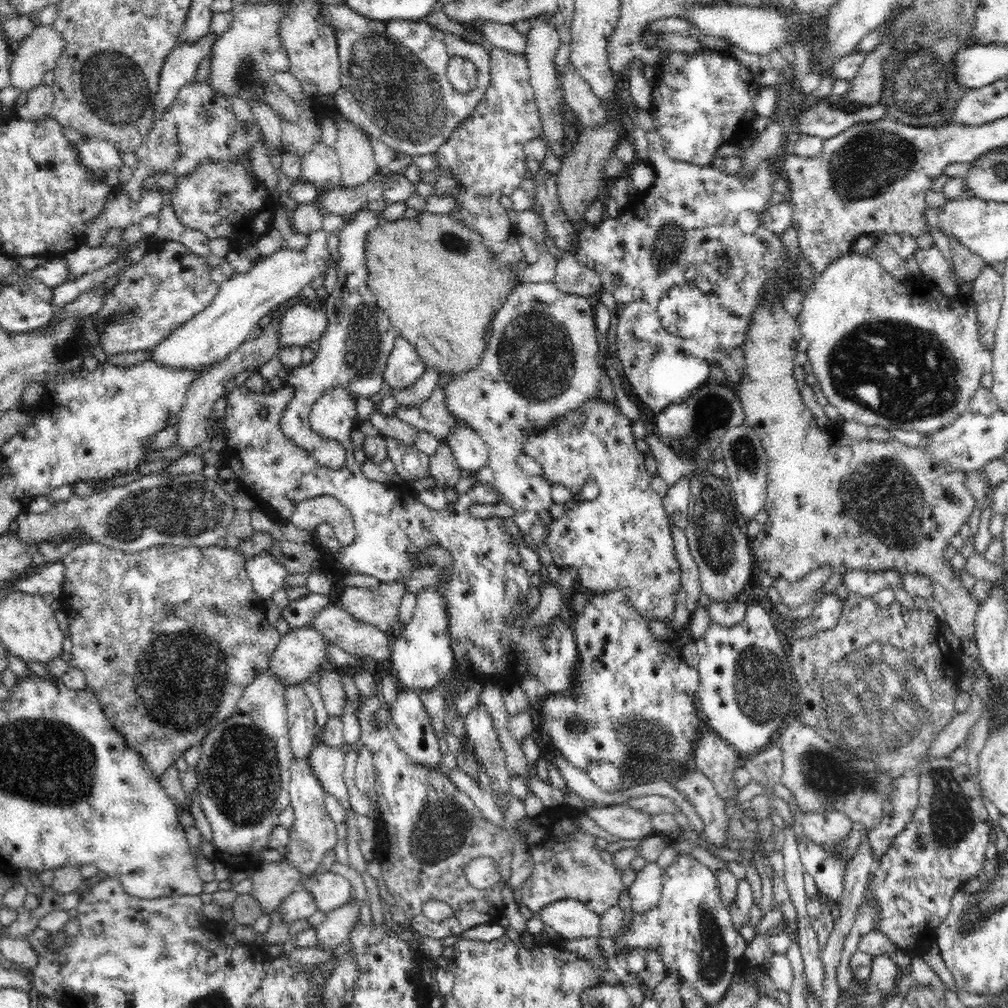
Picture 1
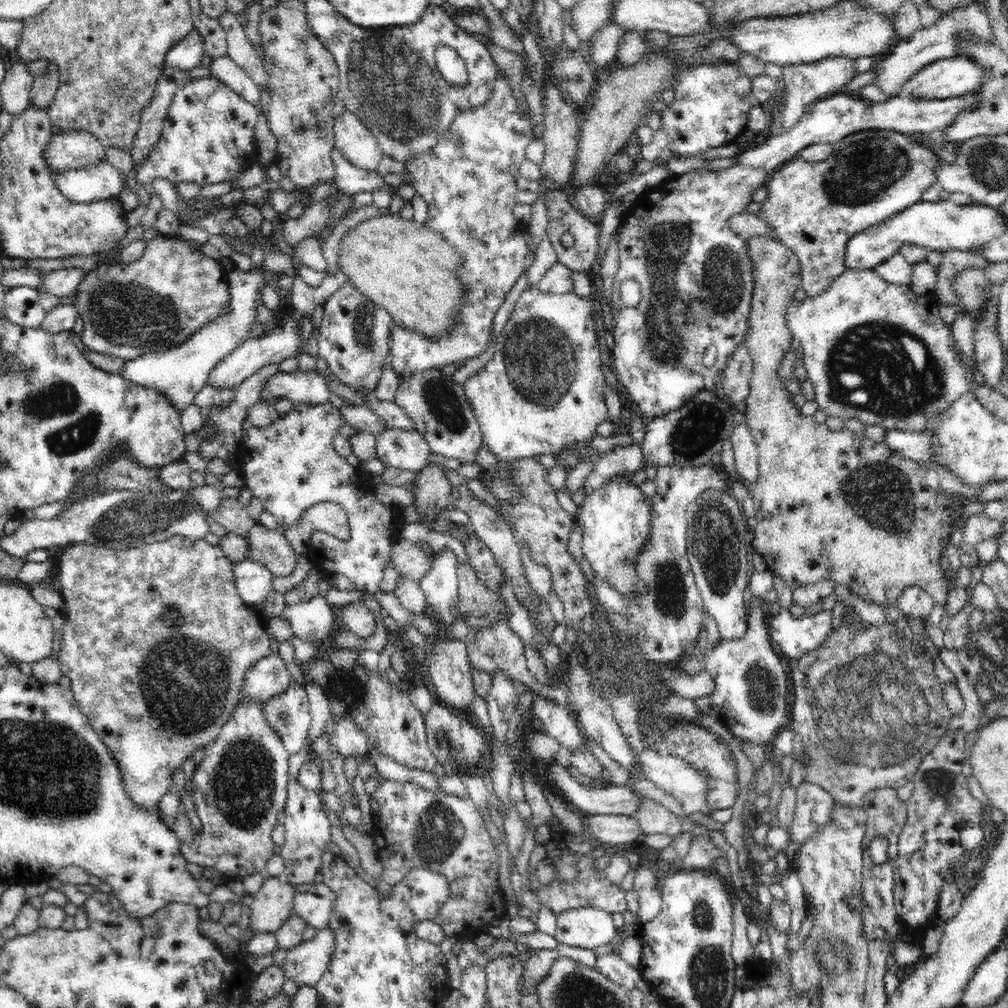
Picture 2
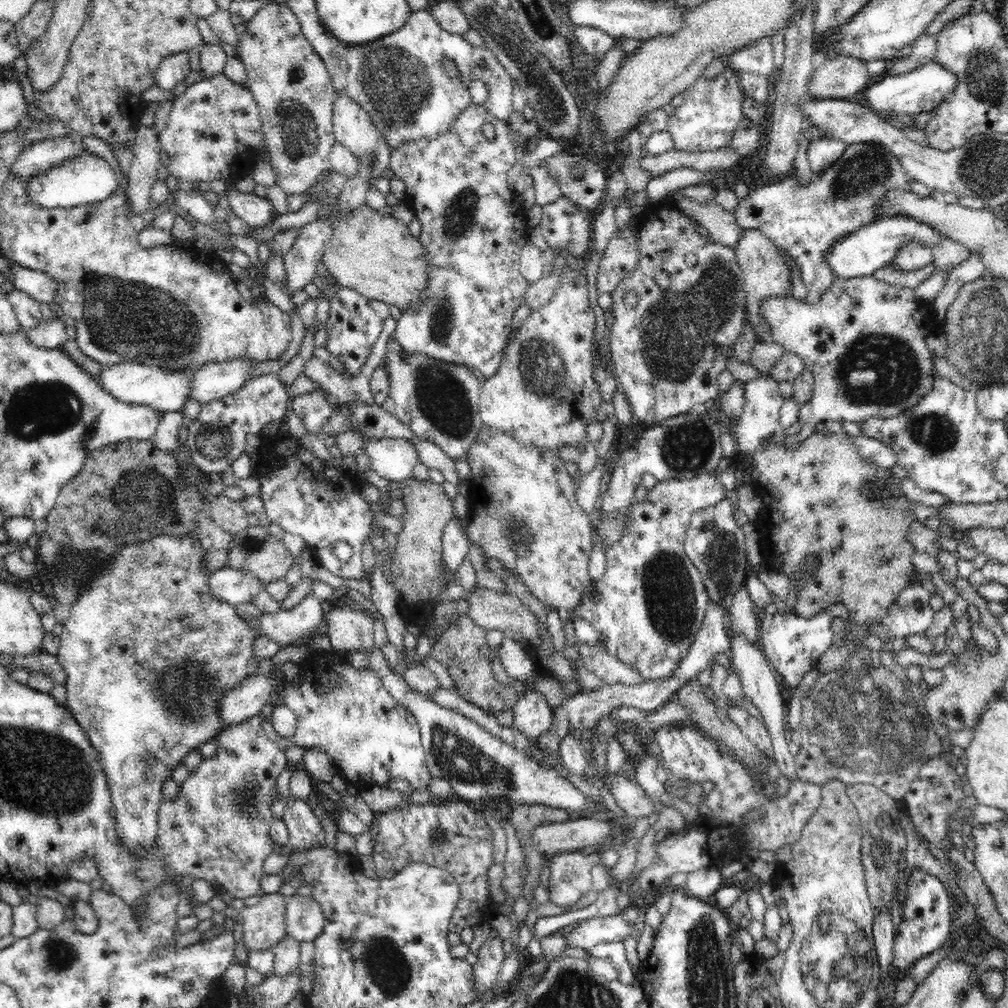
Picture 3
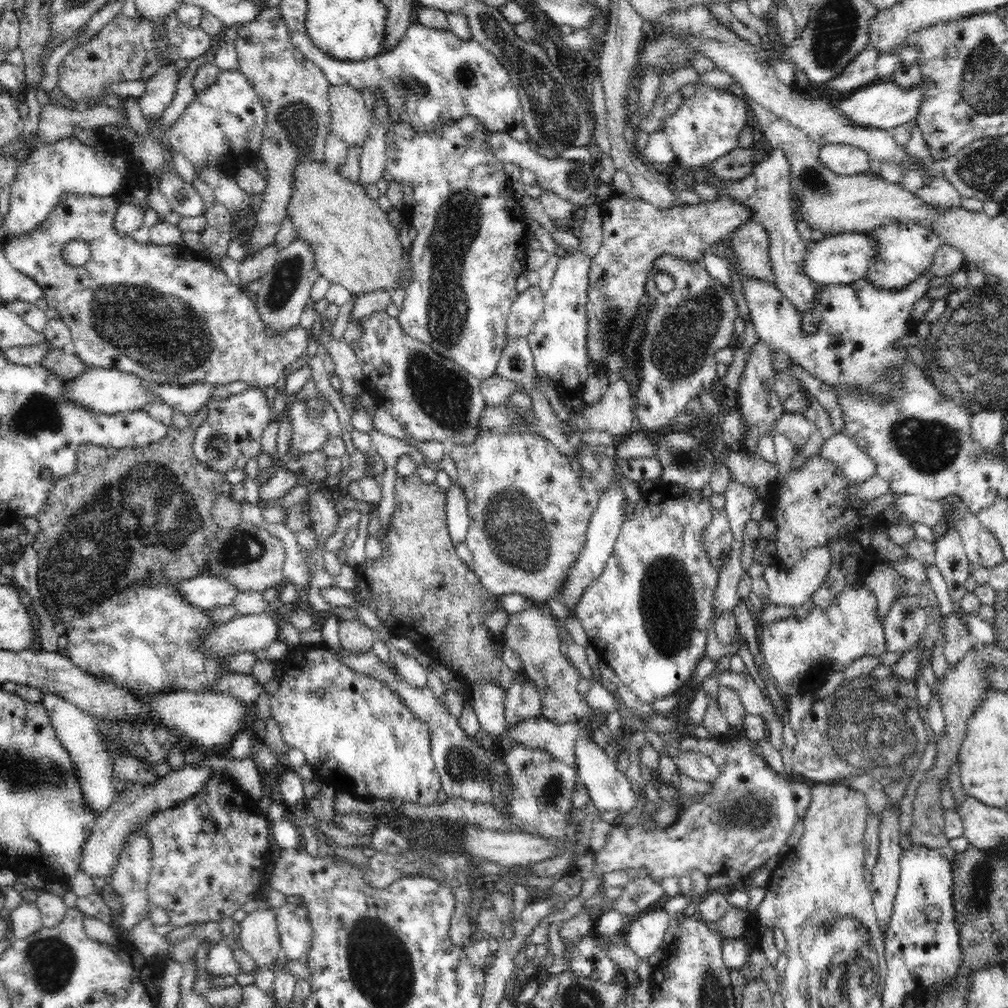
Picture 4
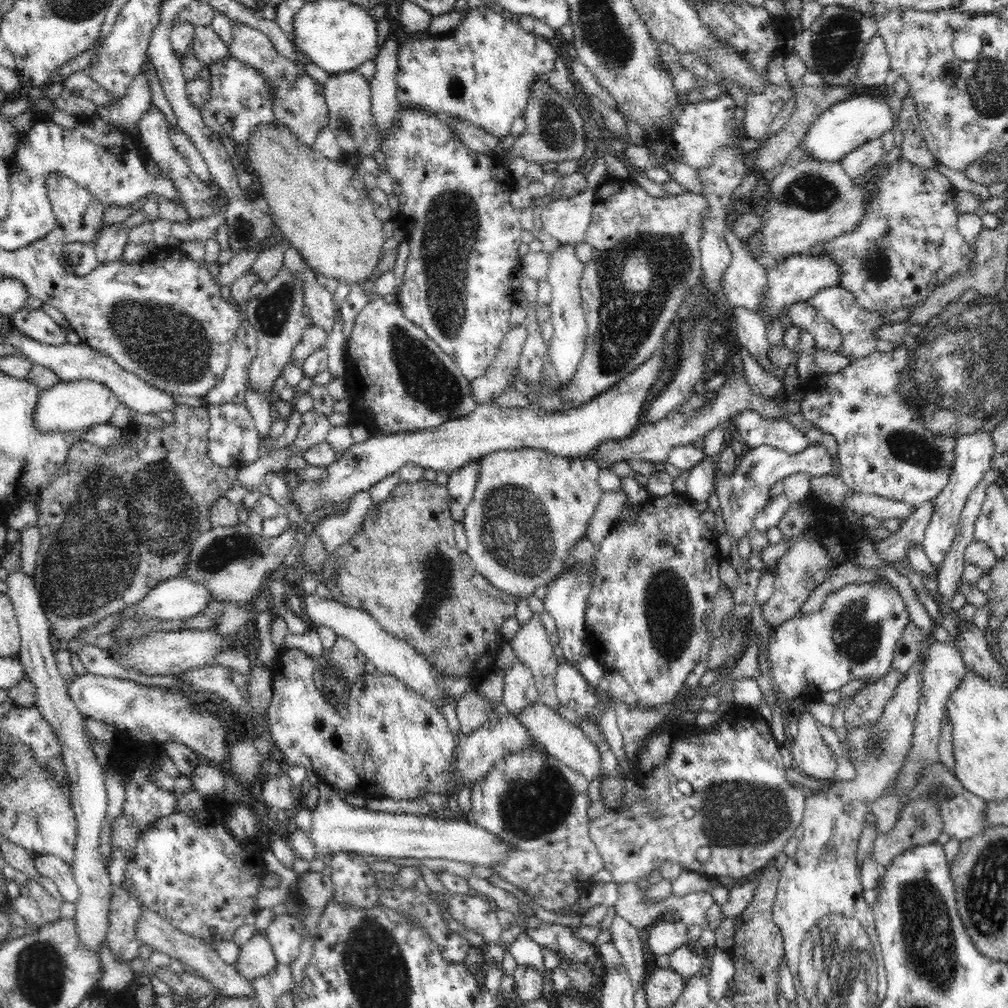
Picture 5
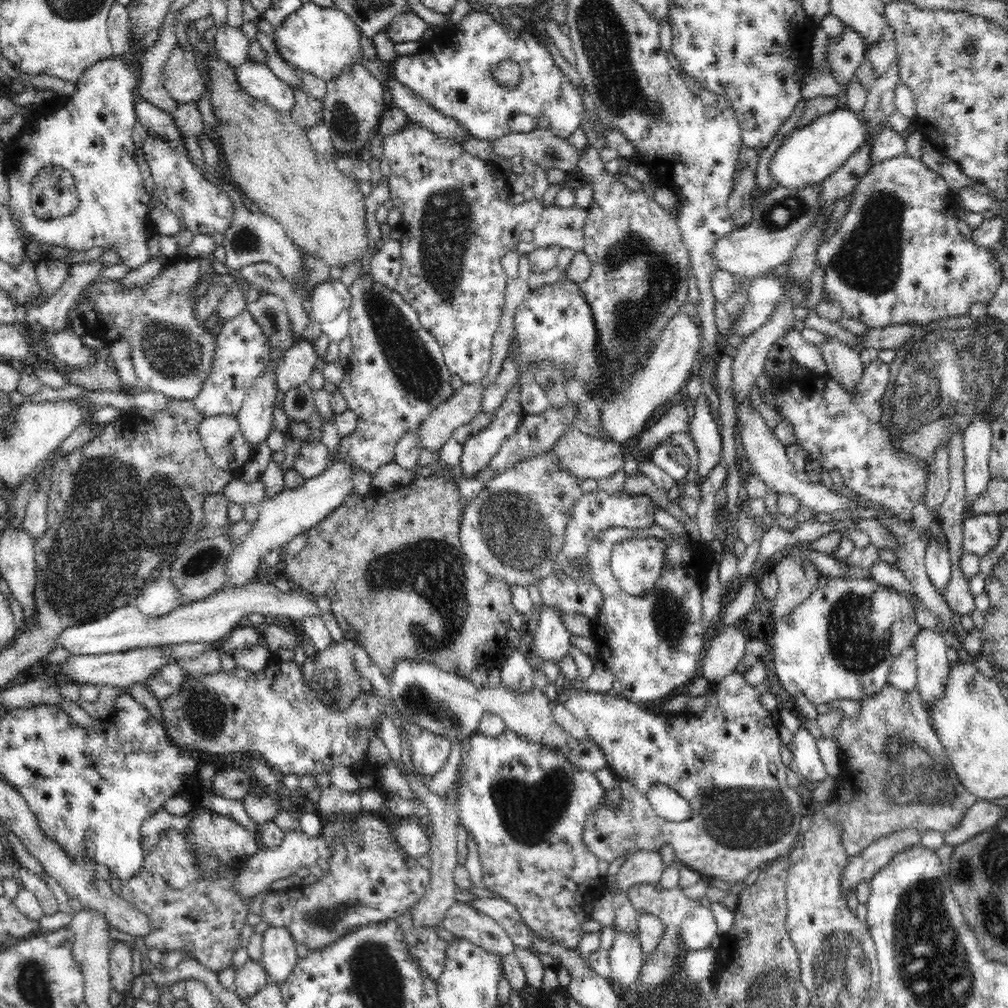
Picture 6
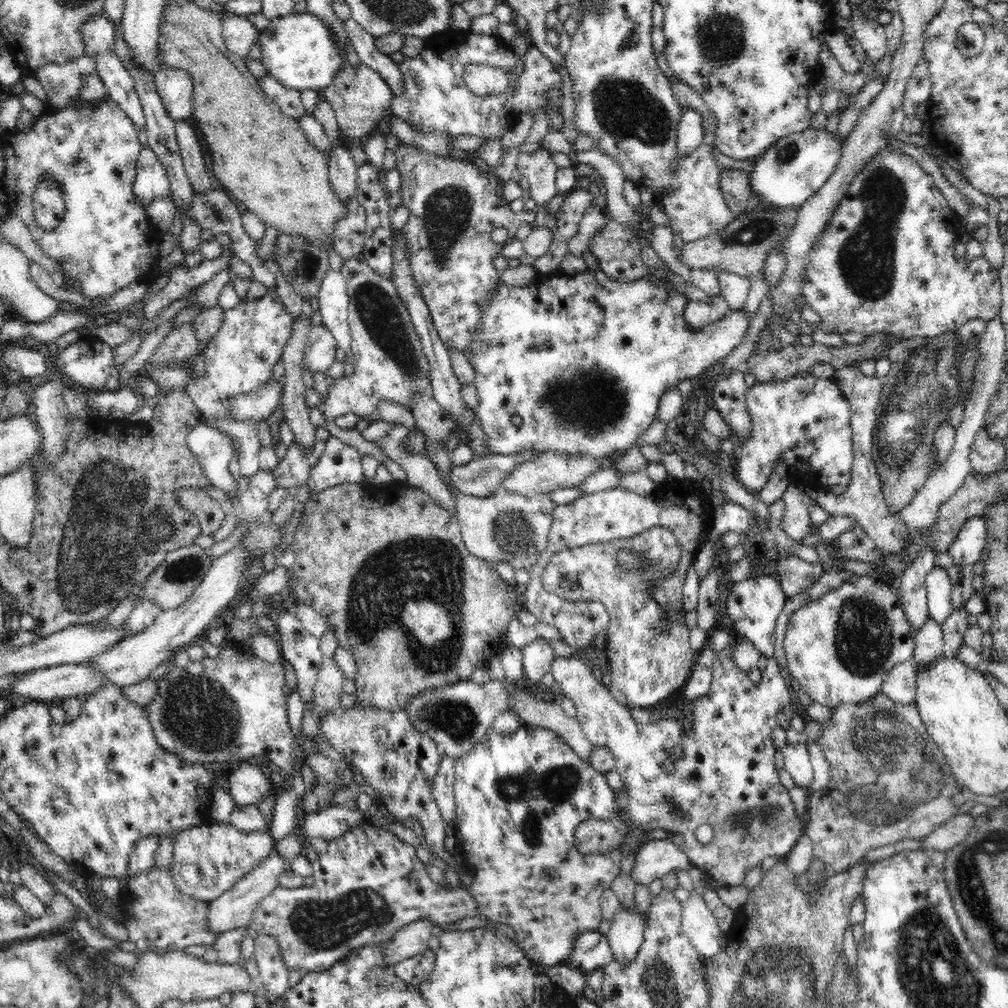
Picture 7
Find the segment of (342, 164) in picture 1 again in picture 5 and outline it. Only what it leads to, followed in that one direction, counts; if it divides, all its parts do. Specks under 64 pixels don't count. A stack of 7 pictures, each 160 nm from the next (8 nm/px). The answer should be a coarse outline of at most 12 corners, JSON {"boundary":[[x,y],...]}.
{"boundary":[[356,71],[324,83],[328,124],[347,157],[372,120],[370,82]]}

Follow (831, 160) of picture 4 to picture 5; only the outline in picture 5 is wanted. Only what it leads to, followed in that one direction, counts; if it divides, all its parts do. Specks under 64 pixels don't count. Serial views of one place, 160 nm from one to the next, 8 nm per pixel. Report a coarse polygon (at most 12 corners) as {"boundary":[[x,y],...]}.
{"boundary":[[871,140],[840,160],[852,179],[868,174],[884,156],[882,141]]}

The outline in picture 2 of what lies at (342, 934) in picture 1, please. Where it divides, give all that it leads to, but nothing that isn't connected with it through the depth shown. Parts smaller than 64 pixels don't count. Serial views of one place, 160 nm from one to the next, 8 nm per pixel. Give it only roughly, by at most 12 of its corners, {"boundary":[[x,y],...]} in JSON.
{"boundary":[[326,925],[290,949],[284,980],[314,987],[328,968],[336,933]]}

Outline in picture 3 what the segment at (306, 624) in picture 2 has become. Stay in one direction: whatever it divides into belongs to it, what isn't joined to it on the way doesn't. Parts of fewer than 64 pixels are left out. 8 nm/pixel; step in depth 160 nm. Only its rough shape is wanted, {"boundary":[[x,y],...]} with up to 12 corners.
{"boundary":[[306,596],[290,610],[251,622],[256,638],[288,647],[310,639],[322,602]]}

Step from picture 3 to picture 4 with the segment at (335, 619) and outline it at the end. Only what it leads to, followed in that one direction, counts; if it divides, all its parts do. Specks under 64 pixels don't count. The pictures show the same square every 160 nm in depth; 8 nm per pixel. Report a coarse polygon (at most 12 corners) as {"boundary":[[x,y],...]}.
{"boundary":[[360,619],[340,621],[340,647],[355,656],[370,652],[372,629]]}

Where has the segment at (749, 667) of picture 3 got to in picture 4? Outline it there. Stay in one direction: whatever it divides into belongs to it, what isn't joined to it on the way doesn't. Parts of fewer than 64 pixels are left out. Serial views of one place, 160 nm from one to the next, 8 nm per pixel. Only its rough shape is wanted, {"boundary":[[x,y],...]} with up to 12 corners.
{"boundary":[[722,672],[718,688],[728,686],[741,696],[746,714],[761,716],[769,741],[784,748],[783,716],[754,678]]}

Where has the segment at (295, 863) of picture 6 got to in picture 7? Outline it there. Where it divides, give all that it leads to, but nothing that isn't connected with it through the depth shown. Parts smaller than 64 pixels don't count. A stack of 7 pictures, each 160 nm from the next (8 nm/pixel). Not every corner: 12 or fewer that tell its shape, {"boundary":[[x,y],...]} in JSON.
{"boundary":[[272,847],[208,903],[210,932],[246,927],[290,861]]}

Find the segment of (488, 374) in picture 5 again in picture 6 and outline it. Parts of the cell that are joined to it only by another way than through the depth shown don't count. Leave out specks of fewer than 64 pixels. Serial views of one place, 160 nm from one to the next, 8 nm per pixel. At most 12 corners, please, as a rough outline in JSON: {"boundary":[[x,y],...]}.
{"boundary":[[464,384],[416,430],[438,450],[482,408],[484,390]]}

